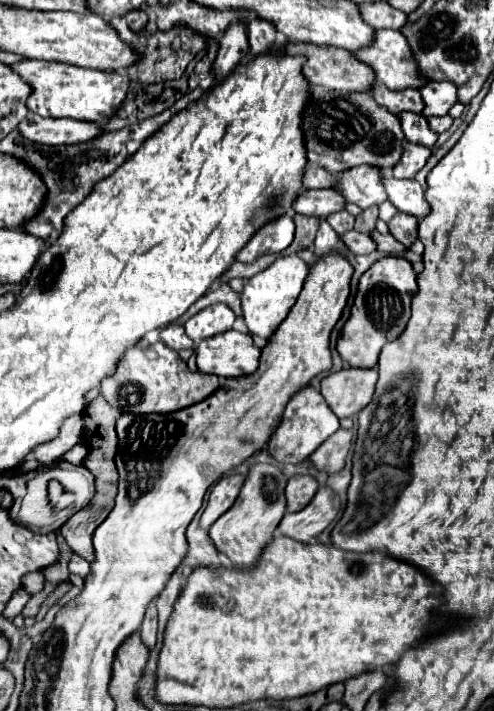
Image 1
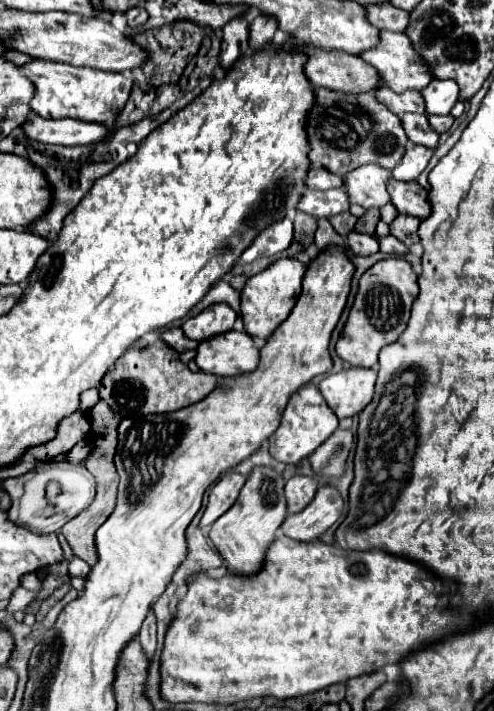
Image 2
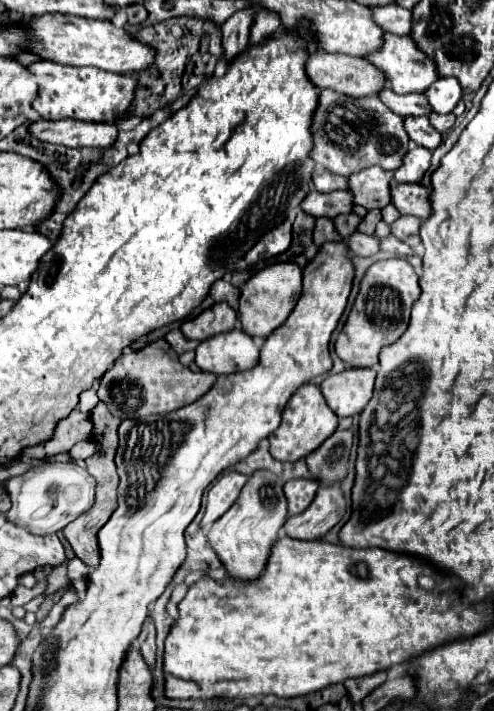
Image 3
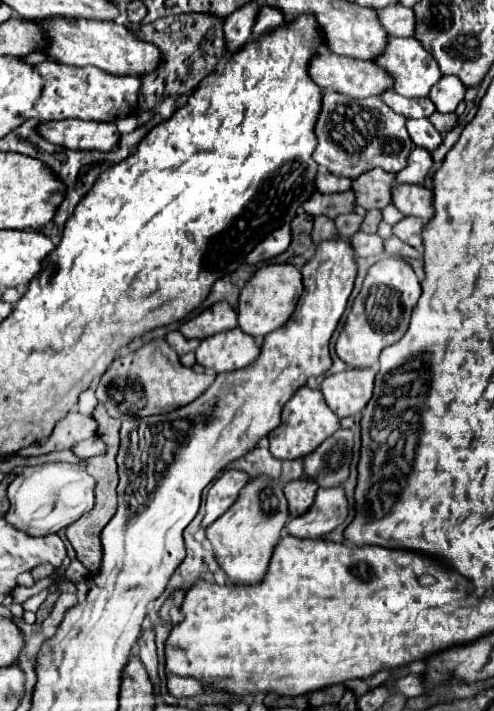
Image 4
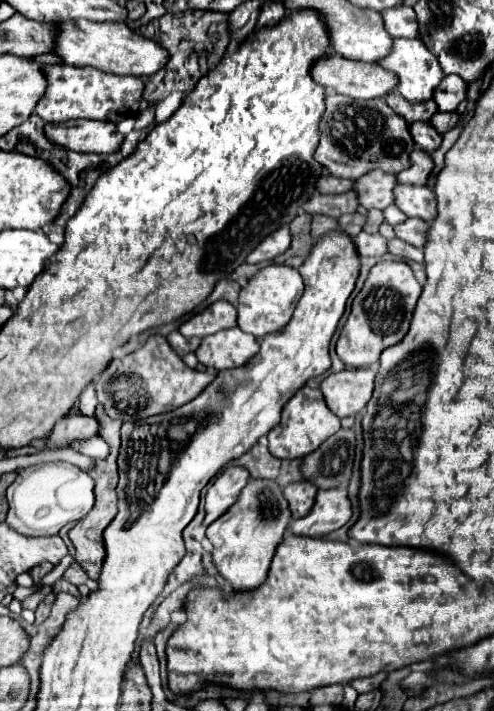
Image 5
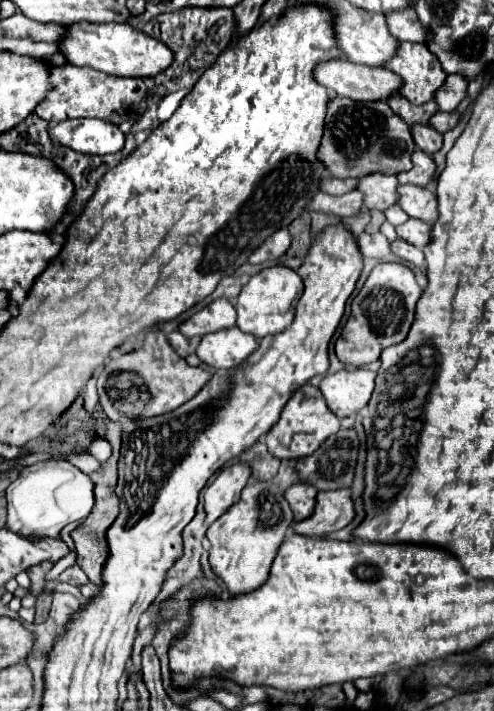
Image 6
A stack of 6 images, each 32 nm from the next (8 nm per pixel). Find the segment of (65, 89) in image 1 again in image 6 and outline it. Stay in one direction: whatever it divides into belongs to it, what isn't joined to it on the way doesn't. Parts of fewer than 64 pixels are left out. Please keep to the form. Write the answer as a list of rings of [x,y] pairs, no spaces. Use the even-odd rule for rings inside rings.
[[[72,64],[52,66],[52,88],[48,96],[36,106],[36,114],[50,122],[58,124],[68,118],[100,118],[112,124],[124,120],[138,120],[146,110],[146,84],[140,78],[118,78],[92,68],[78,68]]]

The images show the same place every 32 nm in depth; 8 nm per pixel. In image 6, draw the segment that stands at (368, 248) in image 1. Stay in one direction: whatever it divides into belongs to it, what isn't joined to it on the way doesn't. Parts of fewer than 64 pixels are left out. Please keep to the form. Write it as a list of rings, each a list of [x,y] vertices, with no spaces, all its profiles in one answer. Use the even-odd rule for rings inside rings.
[[[362,232],[358,238],[358,248],[364,256],[372,256],[372,258],[386,258],[390,254],[390,242],[386,240],[384,234],[376,232],[376,234],[368,234]]]

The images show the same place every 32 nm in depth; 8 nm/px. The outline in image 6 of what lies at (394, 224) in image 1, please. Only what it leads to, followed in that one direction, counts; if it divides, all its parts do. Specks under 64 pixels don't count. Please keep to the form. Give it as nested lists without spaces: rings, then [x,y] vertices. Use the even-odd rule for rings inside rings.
[[[408,218],[408,222],[396,226],[396,234],[398,234],[398,238],[406,240],[408,244],[412,244],[416,248],[424,248],[430,240],[430,224],[420,222],[416,218]]]

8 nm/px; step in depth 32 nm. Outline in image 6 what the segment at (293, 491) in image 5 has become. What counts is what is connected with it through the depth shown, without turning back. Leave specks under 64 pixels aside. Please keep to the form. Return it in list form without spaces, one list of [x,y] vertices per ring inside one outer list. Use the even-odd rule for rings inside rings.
[[[296,482],[284,492],[284,496],[294,512],[294,520],[304,520],[312,514],[314,504],[316,504],[316,494],[318,494],[318,490],[312,488],[312,484],[304,484],[304,482]]]

